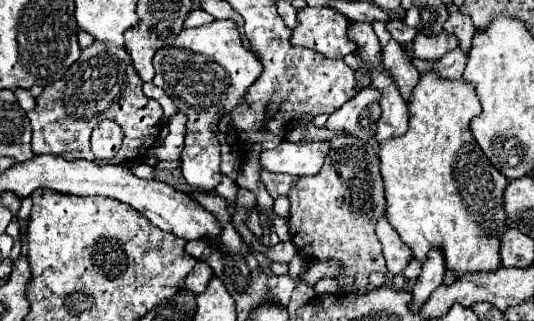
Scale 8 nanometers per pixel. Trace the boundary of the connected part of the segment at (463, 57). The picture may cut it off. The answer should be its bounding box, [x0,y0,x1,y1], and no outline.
[413,48,467,80]

